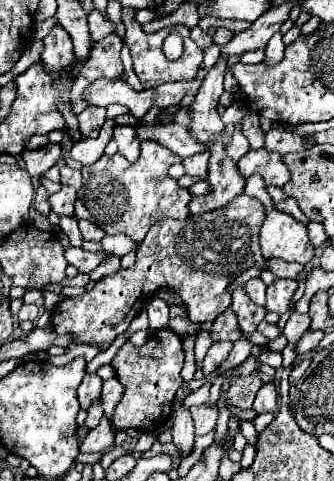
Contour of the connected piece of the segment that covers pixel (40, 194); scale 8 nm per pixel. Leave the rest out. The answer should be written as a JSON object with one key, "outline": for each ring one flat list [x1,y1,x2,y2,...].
{"outline":[[40,186,36,190,36,198,34,198,34,208,42,214,42,216,48,216,50,214,50,206,48,206,48,192,44,186]]}

